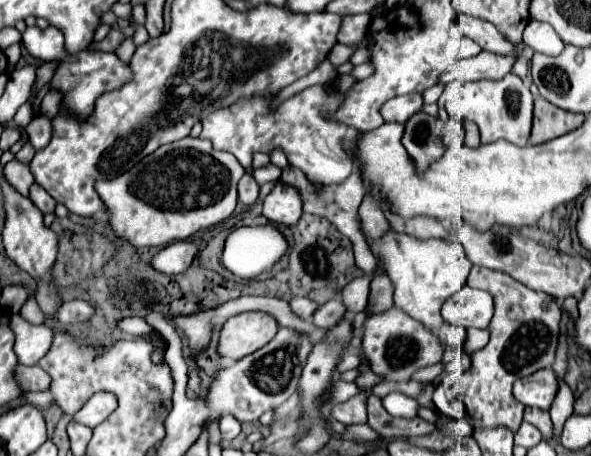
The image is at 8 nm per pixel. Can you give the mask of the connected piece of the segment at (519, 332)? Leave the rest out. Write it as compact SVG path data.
M482 266L472 268L468 286L490 292L496 310L488 324L490 342L488 346L472 354L472 366L464 374L466 420L474 428L504 426L516 432L522 422L524 406L520 406L520 402L516 402L516 398L512 396L512 384L522 376L530 376L536 370L552 366L558 346L560 308L550 294L530 290L508 274Z

